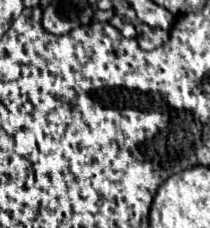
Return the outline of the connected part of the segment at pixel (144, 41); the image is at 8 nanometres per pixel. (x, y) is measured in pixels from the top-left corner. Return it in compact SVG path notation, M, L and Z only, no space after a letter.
M149 28L137 36L137 42L143 50L153 50L153 48L161 46L165 40L169 40L169 34L159 28Z

